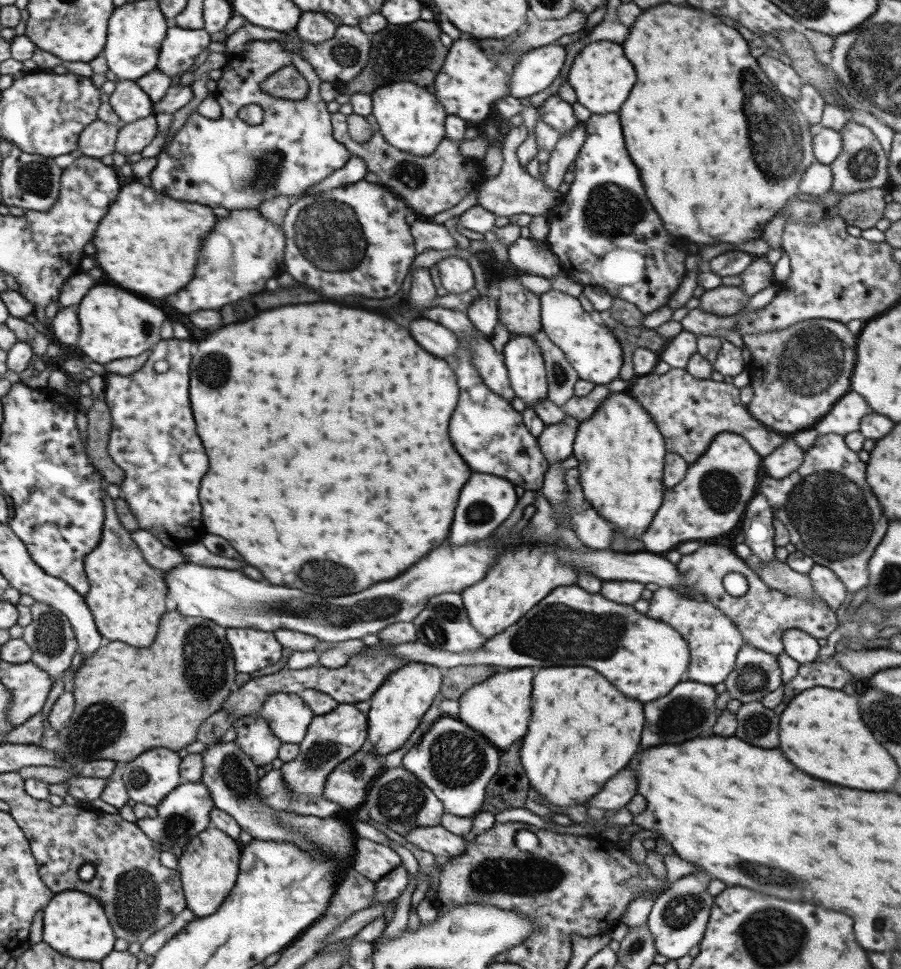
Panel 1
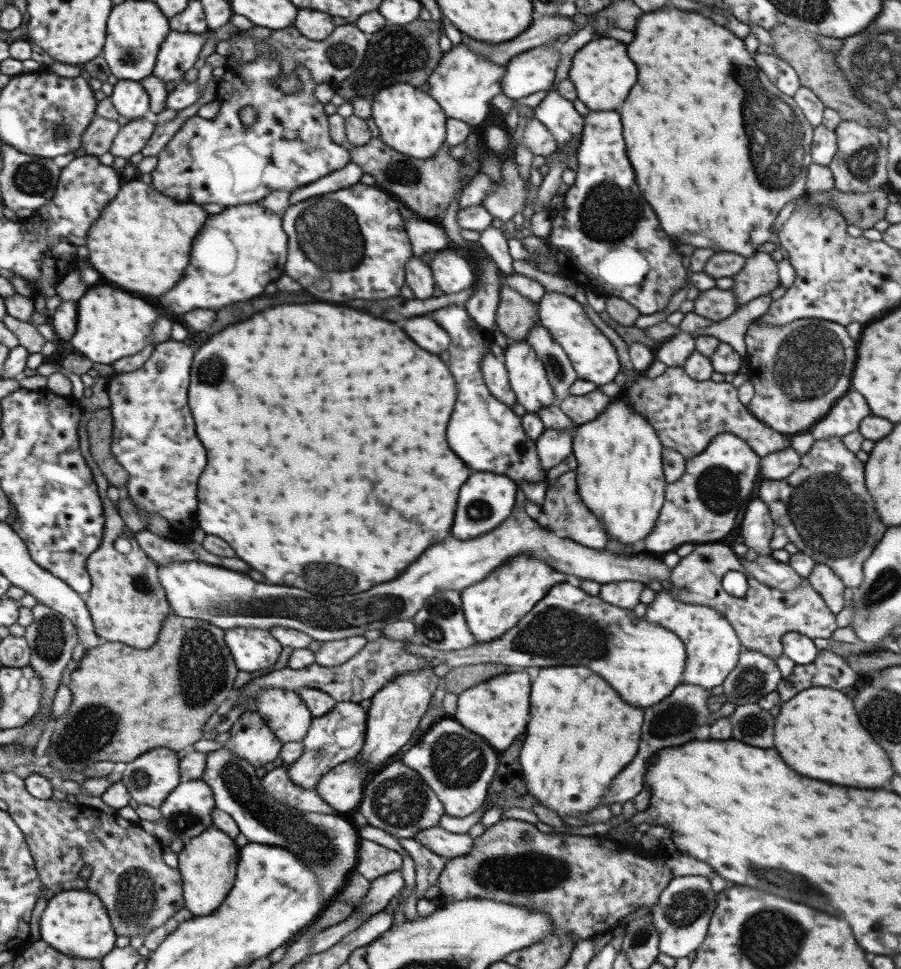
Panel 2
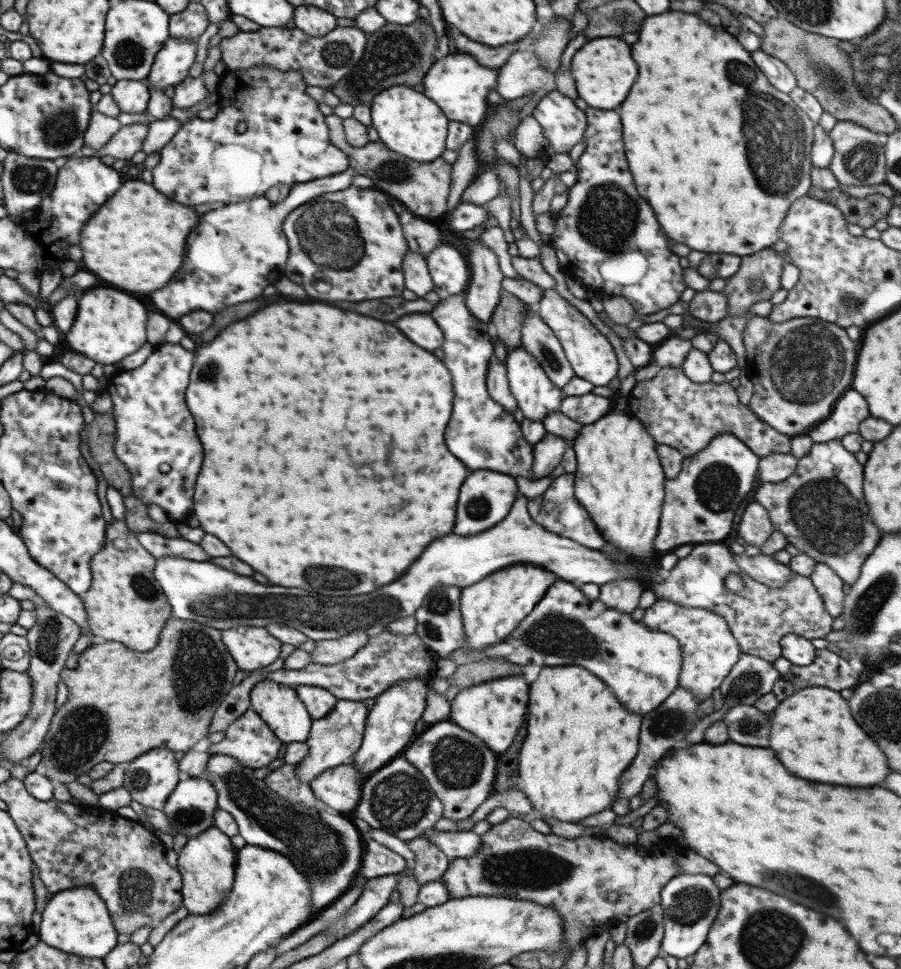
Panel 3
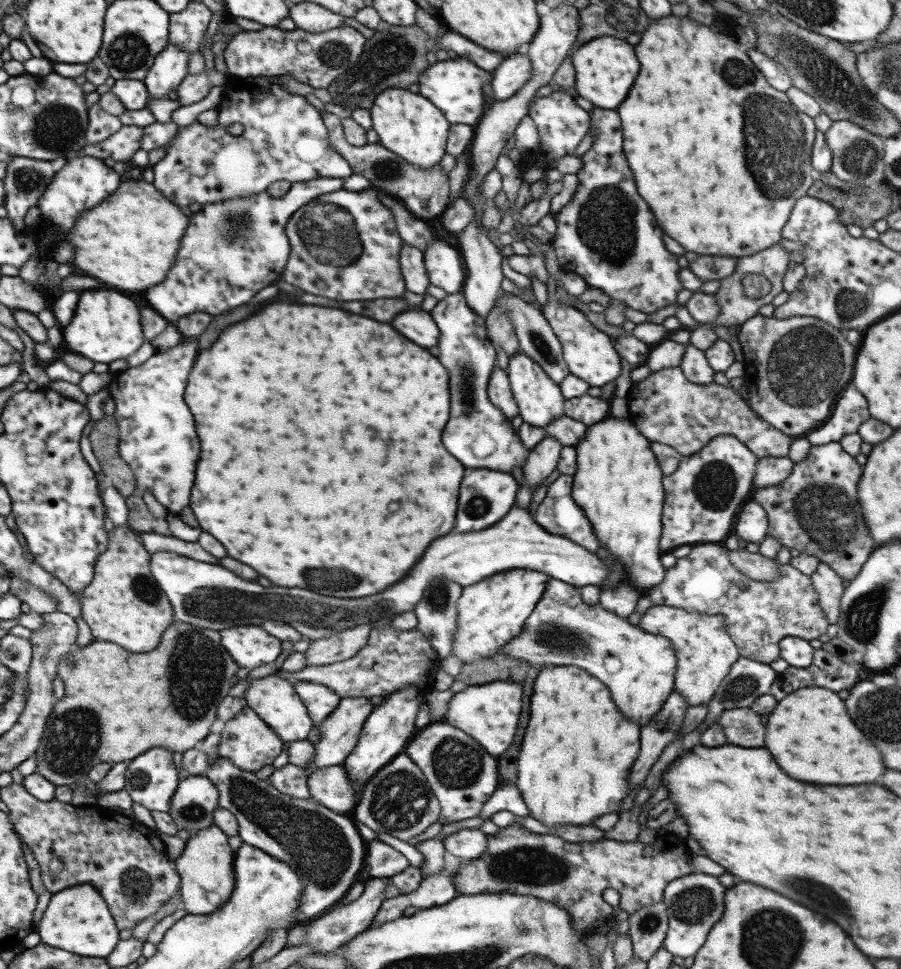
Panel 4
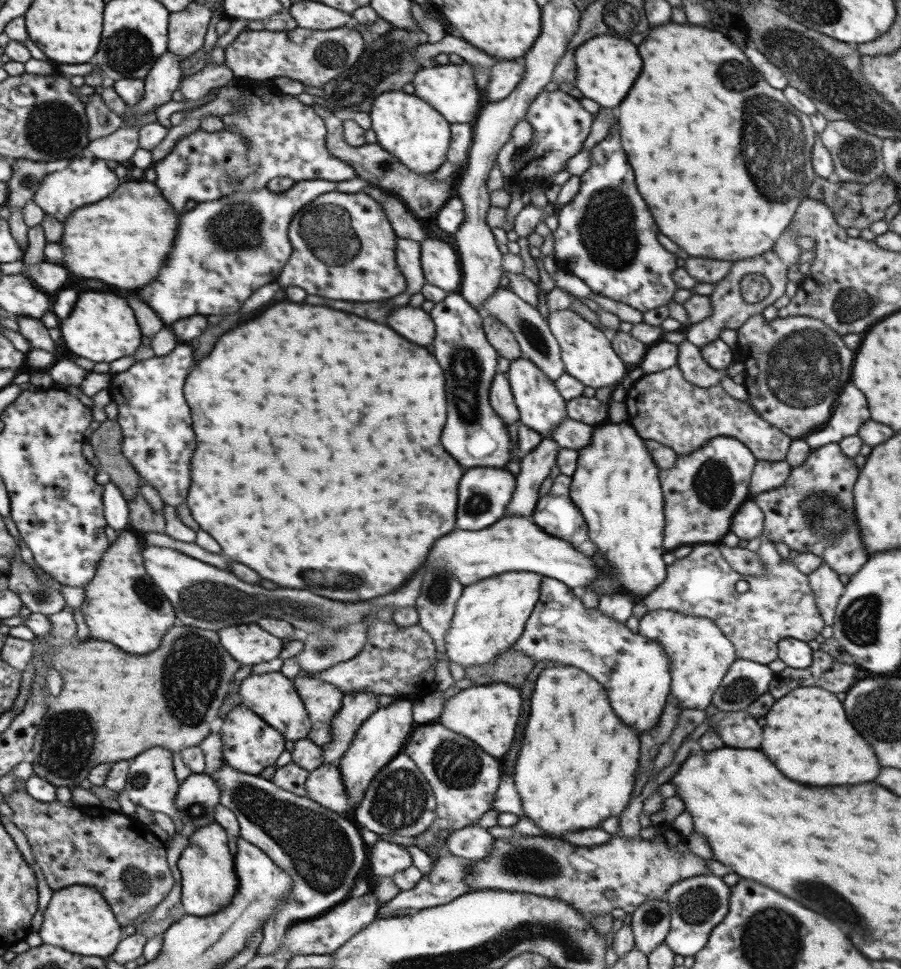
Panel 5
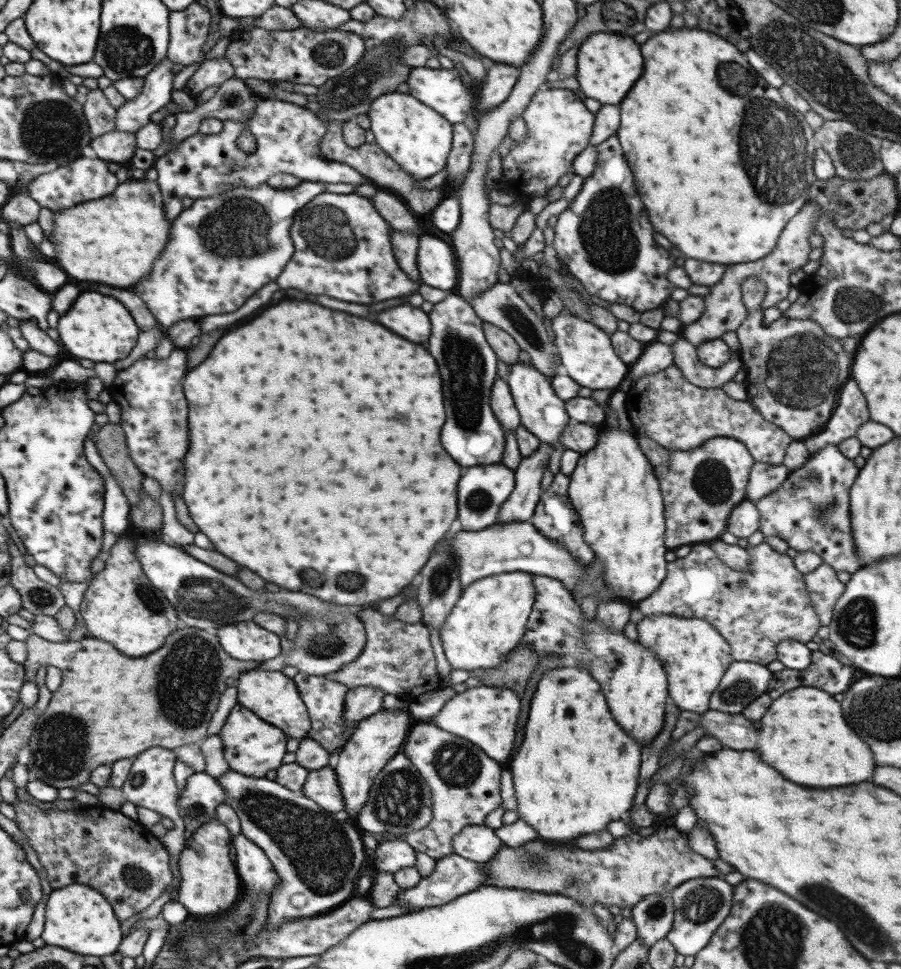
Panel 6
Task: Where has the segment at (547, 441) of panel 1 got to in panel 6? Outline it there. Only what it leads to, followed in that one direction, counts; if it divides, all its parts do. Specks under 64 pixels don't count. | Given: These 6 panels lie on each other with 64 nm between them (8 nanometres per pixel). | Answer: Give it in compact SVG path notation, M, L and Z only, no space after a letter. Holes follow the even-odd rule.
M539 444L538 448L527 458L520 458L514 471L514 487L511 494L499 507L497 524L528 521L535 505L540 500L539 482L542 473L548 467L549 456L555 446Z

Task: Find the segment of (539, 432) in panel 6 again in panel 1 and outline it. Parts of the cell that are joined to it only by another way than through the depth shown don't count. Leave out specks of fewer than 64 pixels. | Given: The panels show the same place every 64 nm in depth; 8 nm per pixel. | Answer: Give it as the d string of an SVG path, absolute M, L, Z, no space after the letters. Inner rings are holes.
M511 334L502 349L509 384L514 396L531 408L537 400L547 396L544 362L539 348L530 336Z

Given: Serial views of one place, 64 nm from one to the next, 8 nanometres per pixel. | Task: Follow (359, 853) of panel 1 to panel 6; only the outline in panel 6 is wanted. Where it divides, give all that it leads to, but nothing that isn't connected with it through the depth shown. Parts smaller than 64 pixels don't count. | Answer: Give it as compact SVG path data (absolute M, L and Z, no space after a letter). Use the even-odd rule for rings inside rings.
M397 839L393 841L383 841L378 843L374 852L370 853L373 862L373 871L374 872L389 872L393 874L397 870L403 867L413 867L415 864L415 852L414 848L409 846L405 841L399 841Z

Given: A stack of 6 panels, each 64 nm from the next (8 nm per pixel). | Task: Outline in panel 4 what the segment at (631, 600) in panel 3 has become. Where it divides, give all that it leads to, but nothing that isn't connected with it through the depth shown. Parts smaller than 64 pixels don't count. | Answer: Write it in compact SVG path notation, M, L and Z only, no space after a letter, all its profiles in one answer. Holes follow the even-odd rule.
M619 584L615 588L603 588L598 595L598 604L606 612L611 612L617 617L627 619L633 613L641 592L633 590L629 584Z

